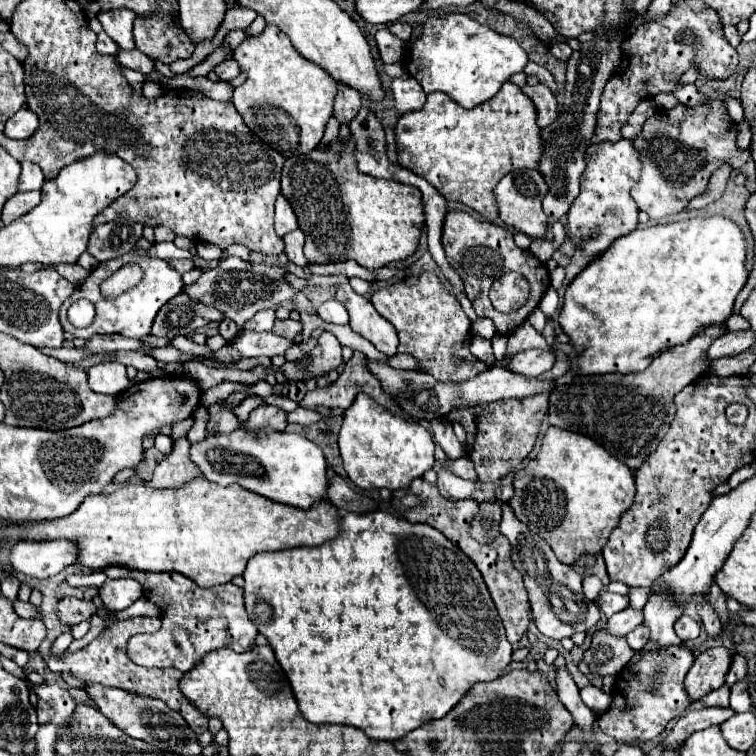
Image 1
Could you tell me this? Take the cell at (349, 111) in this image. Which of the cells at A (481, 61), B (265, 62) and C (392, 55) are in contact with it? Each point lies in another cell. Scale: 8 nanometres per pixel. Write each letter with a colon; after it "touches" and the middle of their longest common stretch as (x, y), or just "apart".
A: apart
B: touches (334, 99)
C: apart

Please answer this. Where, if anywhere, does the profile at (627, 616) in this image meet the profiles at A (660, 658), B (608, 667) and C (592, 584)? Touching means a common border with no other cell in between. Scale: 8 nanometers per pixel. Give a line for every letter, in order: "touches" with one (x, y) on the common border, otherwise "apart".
A: apart
B: touches (611, 632)
C: apart

